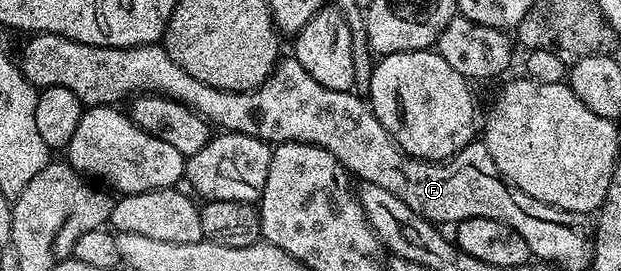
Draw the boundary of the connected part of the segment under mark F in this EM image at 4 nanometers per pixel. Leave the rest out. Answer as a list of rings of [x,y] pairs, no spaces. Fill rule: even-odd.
[[[31,34],[28,39],[17,65],[36,88],[69,88],[87,108],[119,104],[128,96],[163,94],[196,110],[212,127],[233,134],[248,134],[268,144],[304,142],[320,146],[341,163],[348,175],[355,177],[356,174],[362,183],[380,185],[393,192],[413,212],[434,224],[458,224],[470,218],[488,217],[491,222],[503,222],[521,236],[551,236],[551,224],[567,228],[565,224],[579,222],[584,217],[533,200],[533,196],[521,192],[521,188],[511,182],[504,184],[503,196],[497,194],[493,182],[489,184],[485,174],[475,168],[475,140],[444,162],[426,162],[424,158],[407,154],[391,139],[381,120],[377,120],[359,94],[321,88],[293,56],[284,57],[257,89],[233,92],[193,80],[189,72],[169,60],[167,51],[159,44],[90,46],[56,34]]]

